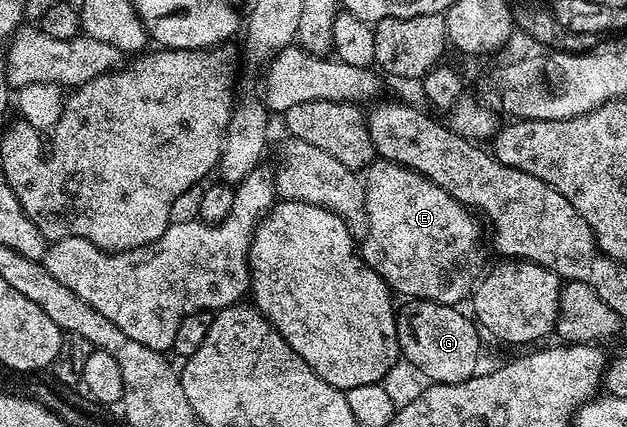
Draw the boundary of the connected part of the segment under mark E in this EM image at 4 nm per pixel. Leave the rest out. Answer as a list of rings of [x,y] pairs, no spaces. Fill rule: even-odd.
[[[377,160],[368,167],[362,181],[368,231],[359,243],[358,253],[367,266],[387,284],[389,290],[397,295],[404,294],[405,299],[425,298],[447,306],[456,306],[463,298],[465,301],[485,269],[477,215],[426,176],[398,163]]]

